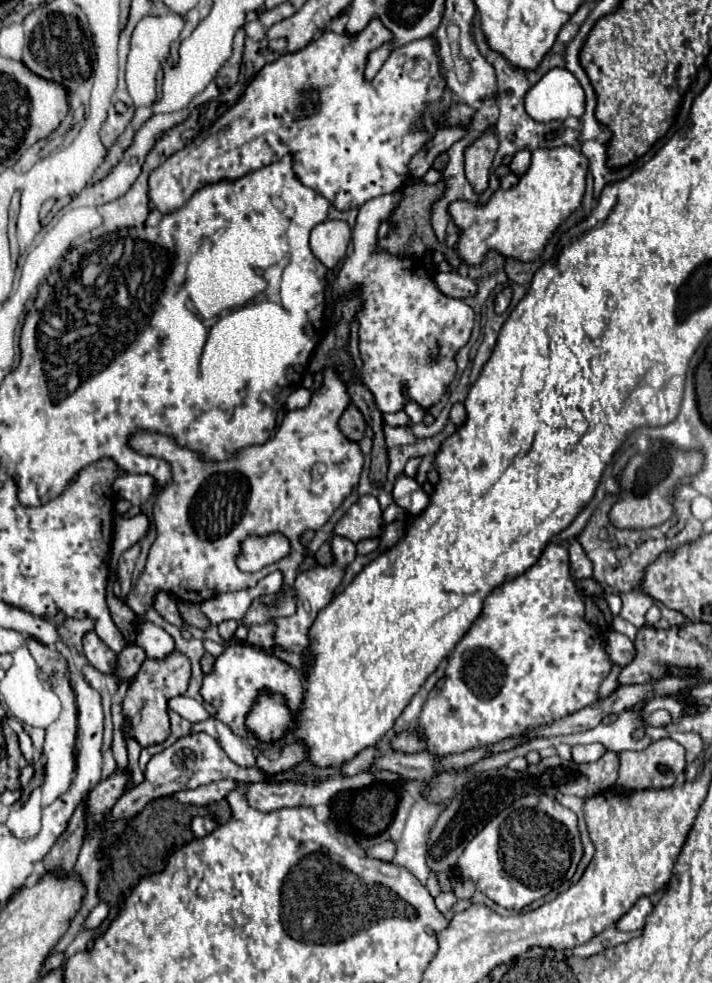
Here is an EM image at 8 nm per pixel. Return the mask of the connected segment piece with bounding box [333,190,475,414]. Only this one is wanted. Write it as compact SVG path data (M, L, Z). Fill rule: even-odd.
M401 190L377 196L359 208L353 228L355 250L345 258L333 280L333 302L355 290L361 296L363 306L355 320L359 322L359 356L363 366L355 374L373 393L382 414L399 412L407 402L415 402L423 410L435 406L455 378L455 354L469 342L475 322L471 306L441 294L423 258L395 256L379 248L377 228L391 216L401 196Z

